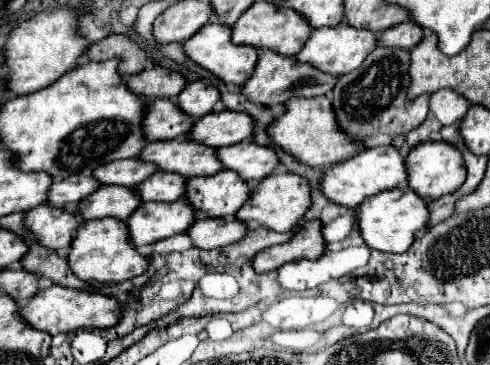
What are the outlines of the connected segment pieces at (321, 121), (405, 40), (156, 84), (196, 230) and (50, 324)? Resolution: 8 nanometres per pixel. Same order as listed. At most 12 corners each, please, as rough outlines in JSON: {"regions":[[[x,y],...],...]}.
{"regions":[[[326,96],[290,98],[274,144],[322,170],[364,150]],[[402,22],[380,34],[382,46],[412,50],[424,30]],[[152,66],[128,78],[128,88],[146,98],[176,100],[188,80]],[[232,216],[198,218],[194,246],[212,250],[240,242],[244,222]],[[64,286],[40,290],[22,318],[52,336],[112,328],[112,296]]]}

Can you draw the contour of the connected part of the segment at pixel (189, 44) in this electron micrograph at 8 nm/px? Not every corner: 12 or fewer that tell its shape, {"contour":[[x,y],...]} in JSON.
{"contour":[[208,22],[184,50],[226,84],[252,76],[258,48]]}

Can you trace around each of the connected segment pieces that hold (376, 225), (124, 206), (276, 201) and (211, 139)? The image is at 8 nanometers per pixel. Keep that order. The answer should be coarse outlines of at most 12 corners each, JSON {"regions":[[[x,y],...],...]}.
{"regions":[[[412,188],[360,204],[364,242],[406,252],[428,230],[430,200]],[[100,186],[78,204],[82,220],[122,218],[140,206],[126,186]],[[264,178],[236,218],[292,232],[310,210],[310,180]],[[224,108],[194,124],[190,138],[222,148],[252,140],[256,120]]]}

